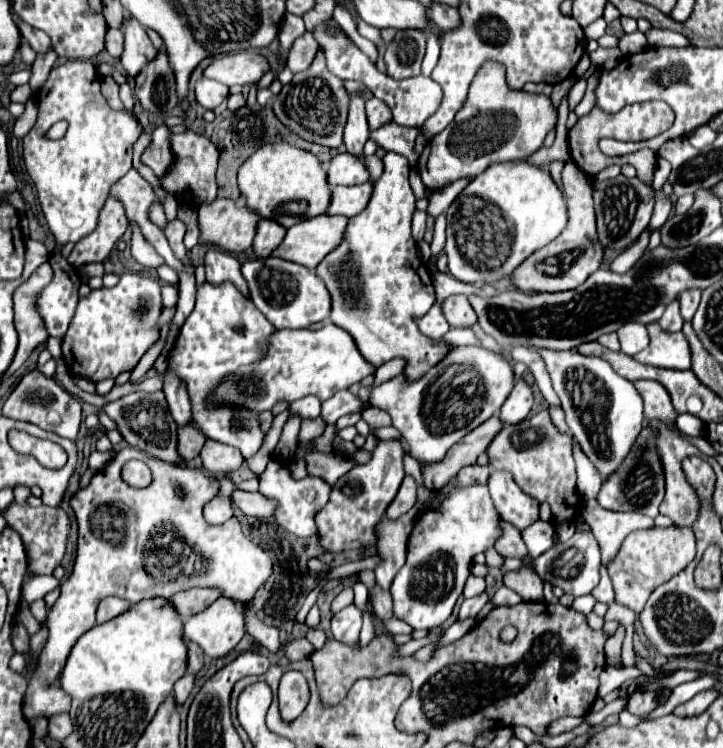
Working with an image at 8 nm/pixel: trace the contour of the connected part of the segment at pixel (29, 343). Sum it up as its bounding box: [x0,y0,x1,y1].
[5,262,52,376]

